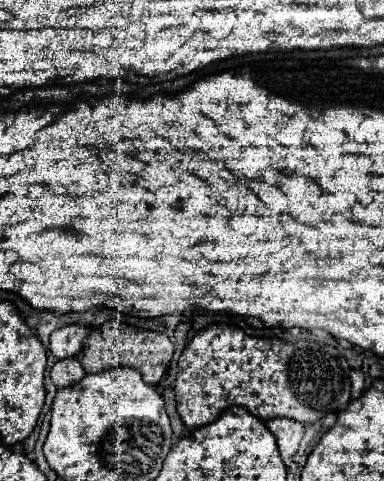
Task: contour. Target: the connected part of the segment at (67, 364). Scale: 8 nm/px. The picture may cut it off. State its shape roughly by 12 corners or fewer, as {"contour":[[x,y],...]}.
{"contour":[[74,357],[56,361],[50,377],[58,389],[78,383],[86,371]]}

